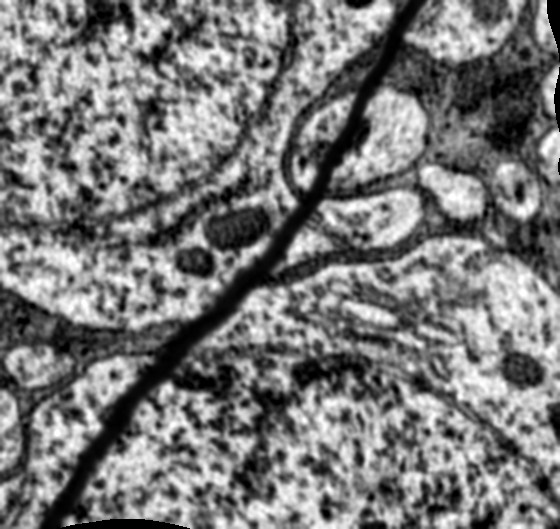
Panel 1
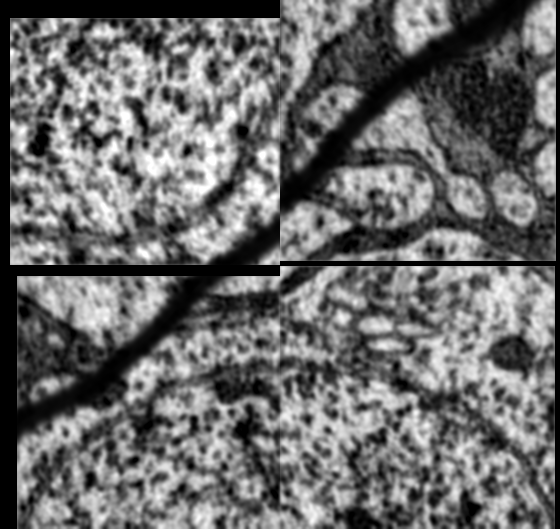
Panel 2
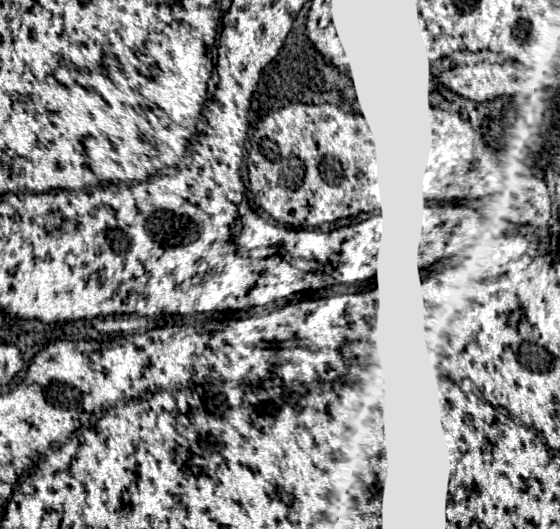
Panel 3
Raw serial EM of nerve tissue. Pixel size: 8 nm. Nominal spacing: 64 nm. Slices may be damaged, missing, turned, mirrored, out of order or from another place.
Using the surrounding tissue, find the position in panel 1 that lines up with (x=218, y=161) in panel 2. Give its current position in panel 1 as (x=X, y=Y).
(x=220, y=130)

